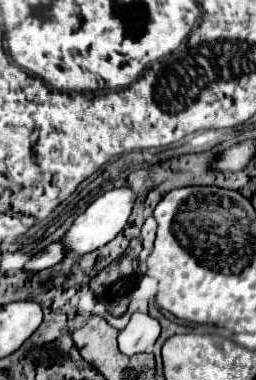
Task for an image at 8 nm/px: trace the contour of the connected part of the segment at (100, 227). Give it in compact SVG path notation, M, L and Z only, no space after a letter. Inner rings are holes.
M119 187L119 189L111 189L103 195L99 195L89 207L85 213L81 213L73 227L69 229L69 233L61 239L65 243L65 249L67 253L89 253L93 249L99 249L103 245L107 245L111 239L115 239L115 235L127 225L127 219L131 215L131 209L133 209L133 203L135 203L135 193L131 187Z

